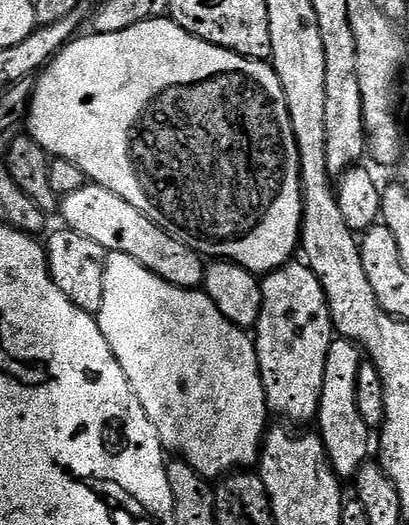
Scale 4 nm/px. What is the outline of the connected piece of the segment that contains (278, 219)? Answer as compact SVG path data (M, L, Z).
M171 17L146 20L126 28L126 32L97 34L88 32L74 38L59 54L40 71L35 79L32 100L28 105L26 117L27 137L32 138L52 158L65 158L78 168L95 185L110 188L126 204L134 204L154 224L161 226L170 236L182 240L190 249L197 250L201 256L212 260L237 262L251 274L263 276L285 265L297 253L300 246L300 222L304 218L304 193L300 187L301 154L296 142L294 128L290 120L290 108L286 92L278 80L276 70L267 61L244 58L221 46L210 44L190 32L186 32Z

